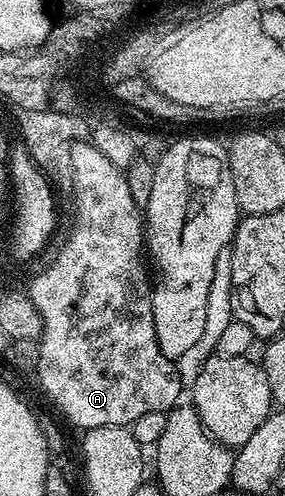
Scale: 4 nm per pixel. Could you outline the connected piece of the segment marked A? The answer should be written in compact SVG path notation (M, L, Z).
M91 144L89 149L74 149L74 185L78 185L77 224L74 236L69 243L59 244L58 254L50 261L47 269L42 269L30 281L28 296L34 308L39 313L42 326L46 328L45 345L42 347L42 378L46 382L51 396L66 409L66 413L78 421L81 430L95 429L96 427L108 427L109 425L133 425L140 415L148 415L148 411L160 411L167 414L175 405L179 404L184 397L184 386L180 383L178 366L171 358L160 351L160 343L156 343L156 327L152 315L152 281L148 276L147 262L138 255L138 223L144 219L139 207L133 202L132 194L128 189L125 172L117 169L96 147Z

